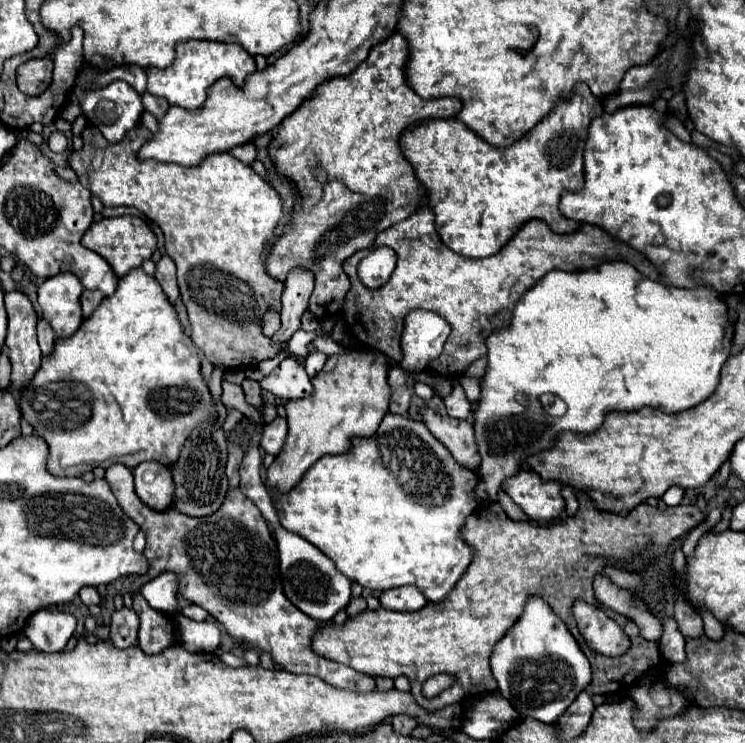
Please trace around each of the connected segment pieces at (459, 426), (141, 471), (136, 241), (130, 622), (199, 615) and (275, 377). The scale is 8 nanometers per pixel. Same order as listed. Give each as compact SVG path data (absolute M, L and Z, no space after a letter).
M422 405L420 411L422 411L422 423L426 425L426 429L430 429L430 433L448 447L448 451L458 459L458 463L470 469L478 469L480 455L474 443L472 423L460 421L454 417L442 417L428 405Z
M146 461L138 465L132 471L132 475L136 493L148 507L156 511L164 511L170 507L174 499L174 481L166 465L158 465L156 461Z
M122 215L92 223L82 237L82 245L104 257L112 267L112 271L116 273L116 277L124 277L130 269L140 267L142 261L156 251L156 235L152 233L152 229L146 225L144 219L136 215Z
M122 607L112 615L110 639L116 647L124 649L136 645L136 635L138 635L138 615L132 609Z
M189 605L181 610L181 613L195 621L204 621L208 617L208 612L198 605Z
M286 357L268 377L262 381L262 389L274 393L280 399L304 399L312 393L310 377L304 371L304 365L294 359Z

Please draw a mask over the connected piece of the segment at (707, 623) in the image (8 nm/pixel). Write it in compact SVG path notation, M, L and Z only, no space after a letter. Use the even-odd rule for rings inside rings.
M700 611L700 617L702 617L702 621L704 621L704 633L706 633L710 639L722 639L722 635L724 635L722 623L720 623L710 611Z

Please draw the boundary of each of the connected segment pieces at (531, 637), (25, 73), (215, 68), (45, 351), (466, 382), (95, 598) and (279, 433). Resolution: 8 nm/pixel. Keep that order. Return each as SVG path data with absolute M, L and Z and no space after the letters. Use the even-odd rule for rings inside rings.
M532 597L526 603L518 623L496 645L490 665L502 697L514 703L512 707L522 717L532 717L542 723L558 721L558 717L562 717L576 695L584 691L592 679L590 663L580 651L576 639L564 621L558 619L538 597Z
M30 59L16 71L18 89L26 95L40 95L52 81L52 61L50 59Z
M184 41L176 45L174 65L166 69L148 67L148 91L152 95L168 99L170 105L180 105L184 109L200 109L204 105L206 91L220 77L230 77L234 85L242 87L248 73L256 71L254 57L242 49L238 43L218 43L218 41Z
M42 319L42 321L38 323L38 343L40 343L40 349L42 349L42 355L44 355L44 357L52 353L54 341L56 341L56 337L54 337L52 327Z
M462 377L460 379L460 385L464 389L464 395L468 401L476 401L480 397L480 387L478 387L478 379L472 379L472 377Z
M84 587L82 591L80 591L80 599L82 599L82 603L84 605L100 605L100 595L98 595L98 591L94 589L94 587Z
M276 417L274 421L266 423L264 425L264 431L262 431L262 439L260 439L260 447L264 453L270 453L270 455L278 455L284 447L284 441L286 441L286 435L288 435L288 425L286 425L286 419L282 417Z

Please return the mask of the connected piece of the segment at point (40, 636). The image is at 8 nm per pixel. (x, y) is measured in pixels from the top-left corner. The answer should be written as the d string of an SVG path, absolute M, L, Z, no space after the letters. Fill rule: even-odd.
M40 609L30 617L24 635L32 641L36 649L54 653L66 647L74 631L76 631L76 617L72 613Z

